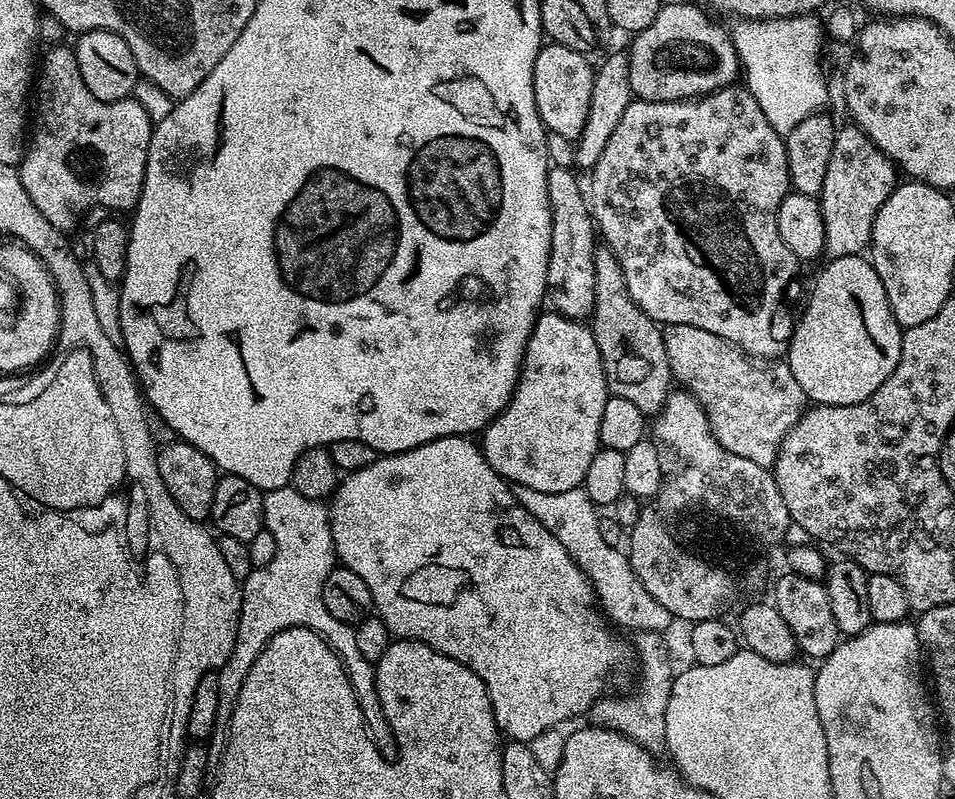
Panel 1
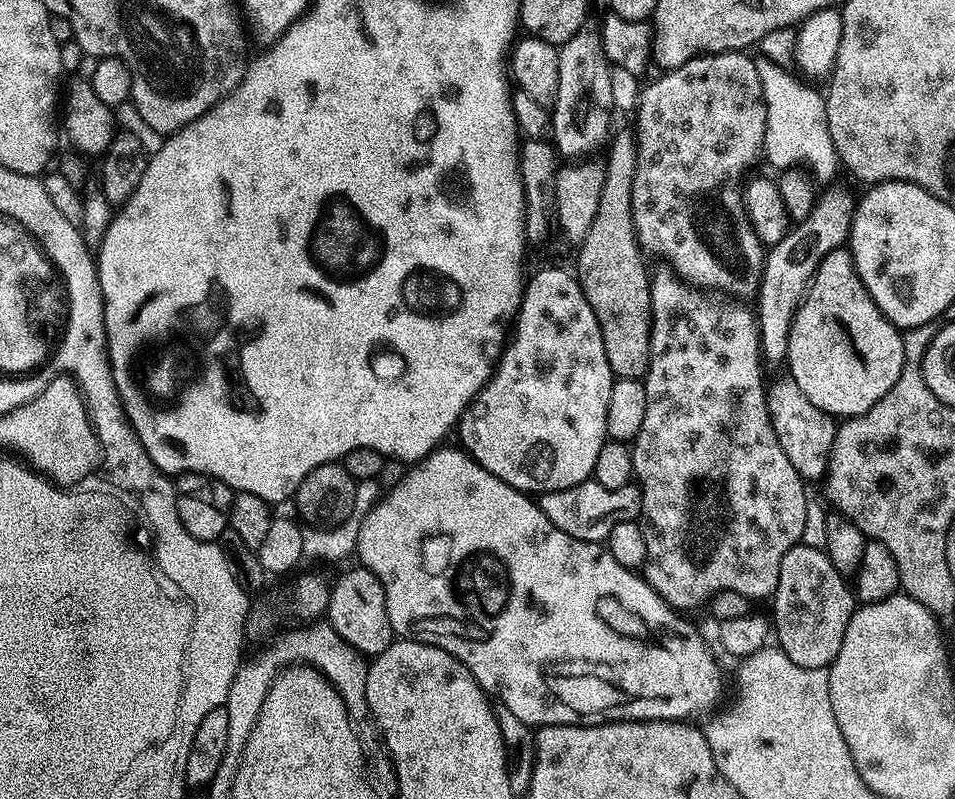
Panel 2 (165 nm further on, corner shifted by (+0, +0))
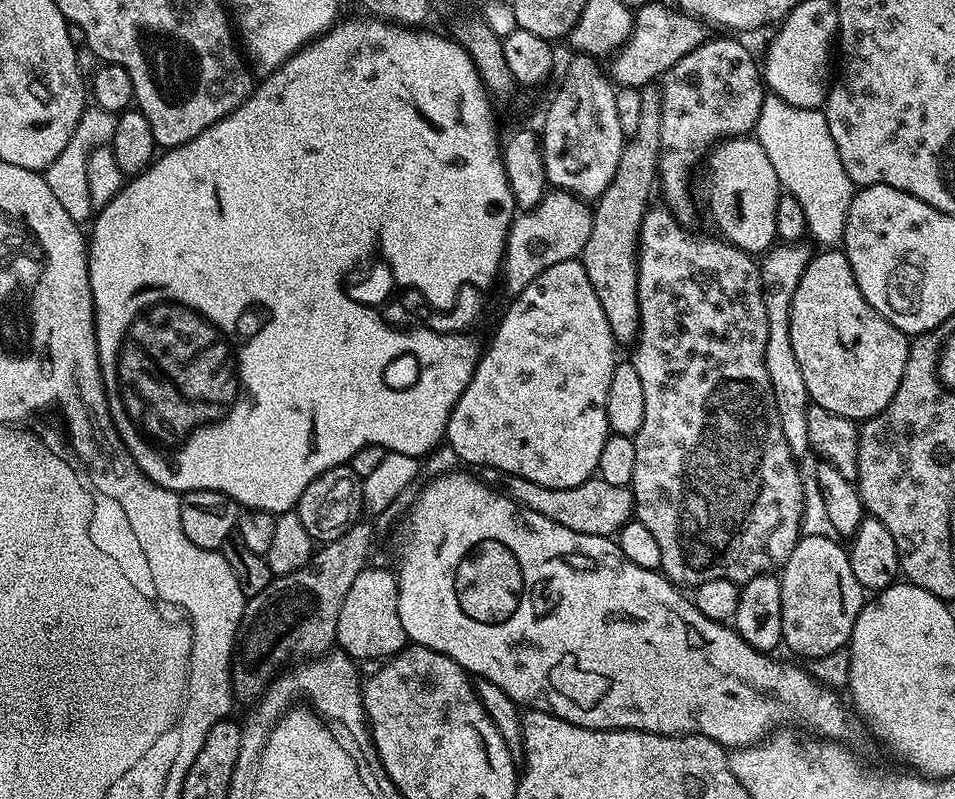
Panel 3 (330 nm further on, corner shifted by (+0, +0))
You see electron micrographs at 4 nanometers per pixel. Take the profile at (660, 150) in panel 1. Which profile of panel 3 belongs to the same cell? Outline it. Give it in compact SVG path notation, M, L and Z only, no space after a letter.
M705 39L686 58L682 58L662 77L660 93L660 154L658 159L658 192L664 195L663 203L679 223L691 225L696 208L688 201L688 171L709 155L710 149L720 141L734 136L747 136L755 129L758 114L762 114L762 102L766 85L762 79L758 60L748 53L744 44L736 40Z

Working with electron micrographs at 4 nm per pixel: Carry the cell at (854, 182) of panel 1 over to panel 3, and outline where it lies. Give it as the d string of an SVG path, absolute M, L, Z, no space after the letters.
M777 243L775 246L763 253L759 261L760 289L762 290L762 302L766 308L766 378L770 380L772 393L774 394L774 406L778 410L778 422L782 422L782 434L786 434L788 449L793 457L800 458L803 452L809 451L808 435L806 434L806 414L810 407L806 382L802 379L802 372L798 370L798 360L794 358L794 346L790 346L790 306L794 298L794 290L798 290L798 282L811 262L814 255L813 249L807 248L807 243L785 244Z

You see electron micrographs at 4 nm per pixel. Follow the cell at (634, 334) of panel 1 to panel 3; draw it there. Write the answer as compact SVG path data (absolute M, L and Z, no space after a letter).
M648 86L641 91L642 114L638 118L638 130L627 137L624 149L618 158L618 170L610 182L610 186L595 201L592 208L592 225L590 238L586 238L586 246L582 253L582 263L586 270L586 278L590 278L590 286L594 286L594 294L598 294L598 302L602 302L602 314L606 314L606 322L612 331L612 338L617 345L631 345L640 331L640 307L638 306L638 276L636 274L636 254L640 240L640 227L645 212L649 211L648 195L654 192L654 183L658 176L658 159L660 154L660 93L655 87Z

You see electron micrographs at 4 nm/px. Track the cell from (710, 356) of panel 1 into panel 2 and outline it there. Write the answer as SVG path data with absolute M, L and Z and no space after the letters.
M784 374L781 380L769 383L766 388L768 415L772 422L773 434L786 458L790 458L790 466L798 470L798 474L805 482L819 481L825 475L827 457L832 448L838 427L833 417L818 410L802 390L798 390L798 382L794 382L791 375Z

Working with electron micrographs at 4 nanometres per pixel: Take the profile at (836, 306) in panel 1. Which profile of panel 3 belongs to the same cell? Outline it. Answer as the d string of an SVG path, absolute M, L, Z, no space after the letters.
M832 246L827 250L817 251L813 255L811 262L806 266L806 270L798 282L798 290L794 290L794 298L790 306L790 346L794 346L794 358L798 360L798 370L802 372L802 379L806 382L809 401L815 407L825 408L834 414L845 416L846 419L857 422L863 422L872 416L877 416L888 405L890 398L894 398L894 394L898 390L898 382L902 382L902 374L906 370L906 362L908 361L909 343L909 337L905 333L898 331L889 320L882 318L882 314L874 311L870 306L870 302L866 302L862 290L858 290L856 285L854 270L850 266L847 254L839 247Z

